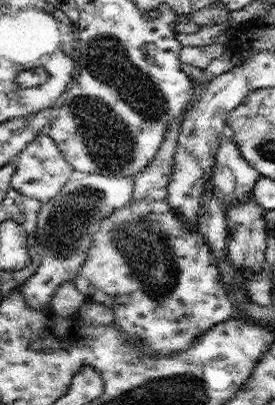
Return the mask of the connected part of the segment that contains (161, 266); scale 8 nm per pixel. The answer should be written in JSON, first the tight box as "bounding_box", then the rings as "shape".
{"bounding_box":[76,198,236,355],"shape":[[[134,198],[129,204],[123,208],[117,208],[114,213],[110,213],[108,217],[102,218],[100,221],[100,229],[98,233],[92,238],[92,249],[86,251],[86,261],[82,265],[82,268],[76,275],[76,289],[80,294],[87,298],[87,301],[97,302],[98,304],[105,304],[114,312],[113,323],[116,328],[119,328],[127,340],[133,340],[137,338],[142,343],[142,349],[148,353],[148,355],[154,355],[154,353],[160,353],[160,355],[170,355],[170,353],[180,353],[186,349],[190,349],[192,345],[200,338],[201,334],[208,332],[209,328],[216,326],[220,322],[230,319],[236,313],[234,311],[234,301],[228,297],[228,291],[220,284],[220,272],[218,272],[217,265],[214,264],[214,255],[212,251],[208,249],[204,236],[200,235],[198,227],[192,227],[190,223],[184,223],[180,221],[180,217],[176,216],[176,213],[172,213],[171,205],[165,200],[137,200]]]}

